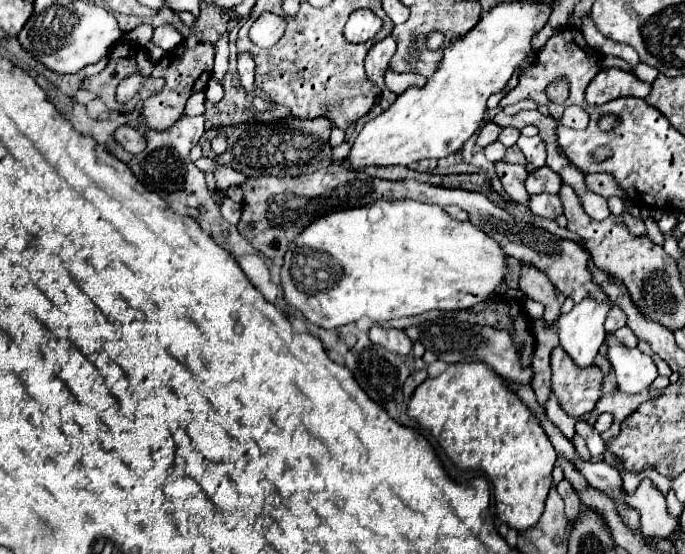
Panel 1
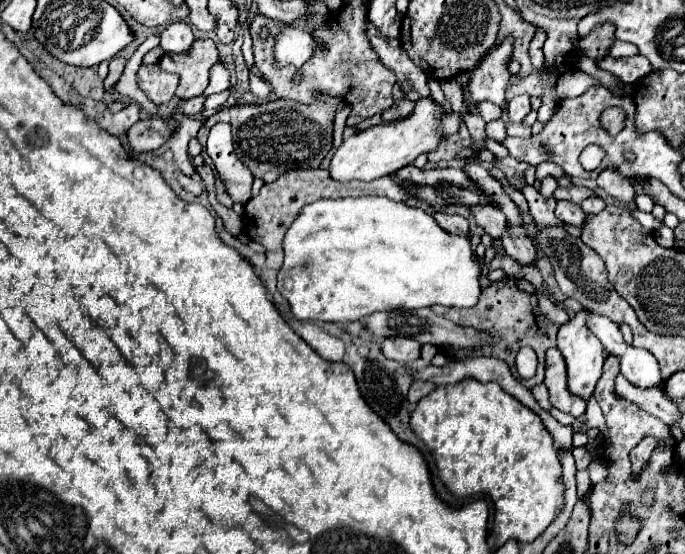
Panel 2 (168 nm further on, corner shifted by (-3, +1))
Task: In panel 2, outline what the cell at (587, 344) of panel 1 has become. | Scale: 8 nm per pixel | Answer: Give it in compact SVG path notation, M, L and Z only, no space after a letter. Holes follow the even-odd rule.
M578 312L570 322L566 322L564 326L560 326L558 330L558 350L562 352L564 360L566 360L566 374L568 374L568 390L582 398L582 400L590 400L590 396L596 390L596 384L602 376L602 366L604 366L604 346L600 344L600 340L596 340L596 336L592 336L592 332L588 332L586 328L586 312Z

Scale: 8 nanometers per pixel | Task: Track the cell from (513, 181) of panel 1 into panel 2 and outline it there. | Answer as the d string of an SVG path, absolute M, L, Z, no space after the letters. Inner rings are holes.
M526 184L526 186L522 188L522 194L524 194L526 200L528 200L530 214L532 214L534 224L536 224L538 228L564 226L564 222L554 216L554 206L556 206L556 200L554 200L554 198L552 198L552 200L544 198L544 196L542 196L534 186L530 186L530 184Z

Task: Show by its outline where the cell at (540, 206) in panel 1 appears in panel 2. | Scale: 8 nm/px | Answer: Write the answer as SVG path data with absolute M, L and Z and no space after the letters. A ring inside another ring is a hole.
M560 200L556 204L556 216L566 222L566 224L572 224L572 226L578 226L582 228L584 226L584 220L586 220L586 214L582 212L582 208L574 202L566 202L566 200Z

